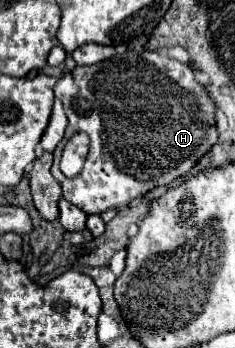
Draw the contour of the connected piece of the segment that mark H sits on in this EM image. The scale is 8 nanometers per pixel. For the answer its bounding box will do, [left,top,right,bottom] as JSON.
[51,52,217,214]

